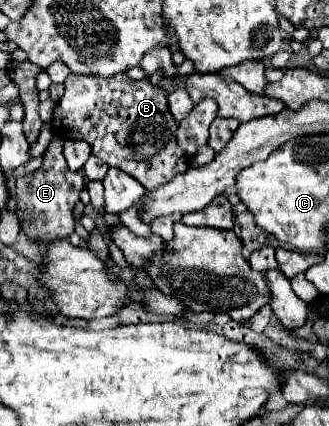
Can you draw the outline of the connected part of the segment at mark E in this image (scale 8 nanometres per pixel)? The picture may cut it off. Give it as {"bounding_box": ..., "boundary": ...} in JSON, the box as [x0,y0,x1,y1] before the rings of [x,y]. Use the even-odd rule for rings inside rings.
{"bounding_box":[17,137,85,243],"boundary":[[[53,137],[51,145],[43,153],[43,167],[35,173],[23,175],[17,179],[17,217],[21,229],[31,237],[45,243],[63,239],[73,233],[75,219],[73,207],[79,201],[79,193],[85,187],[85,175],[81,171],[71,171],[63,157],[63,139]]]}

